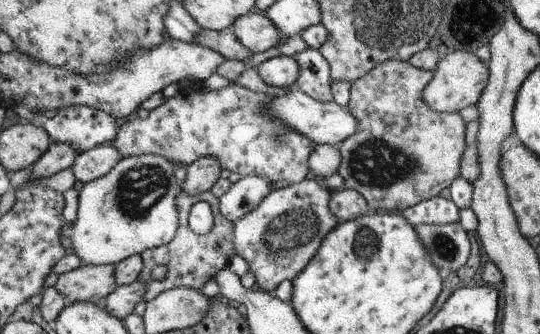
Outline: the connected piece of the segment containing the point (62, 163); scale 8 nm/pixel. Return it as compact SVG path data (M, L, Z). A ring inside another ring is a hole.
M51 142L48 151L30 167L33 171L32 179L47 178L63 169L70 168L74 157L78 154L80 154L79 151L72 144Z

